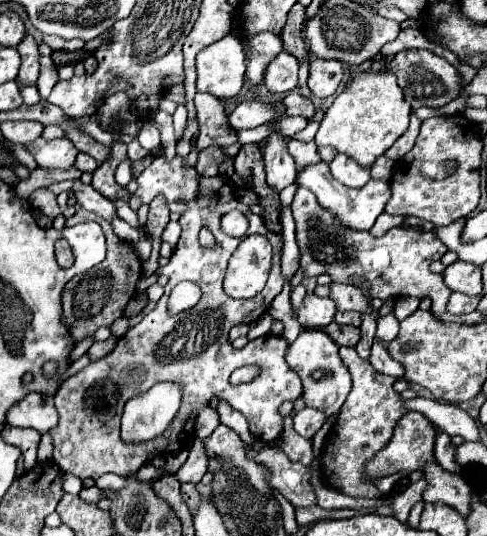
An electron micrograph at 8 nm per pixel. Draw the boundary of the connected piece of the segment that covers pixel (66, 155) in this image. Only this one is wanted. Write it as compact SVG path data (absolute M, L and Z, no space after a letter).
M37 138L31 144L25 144L25 148L33 154L37 164L41 168L71 168L75 164L77 148L73 146L71 140L61 138L61 140L45 140Z

